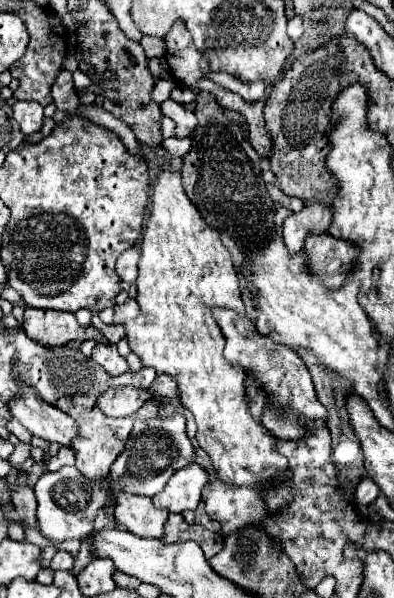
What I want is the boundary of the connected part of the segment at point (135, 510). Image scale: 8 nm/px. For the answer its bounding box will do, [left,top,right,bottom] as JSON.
[116,494,168,538]

